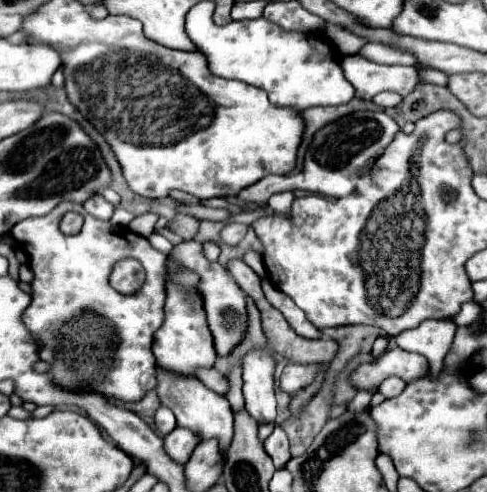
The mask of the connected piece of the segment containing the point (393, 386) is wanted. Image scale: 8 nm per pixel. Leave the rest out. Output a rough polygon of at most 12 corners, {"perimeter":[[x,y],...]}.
{"perimeter":[[398,377],[380,383],[380,393],[390,397],[400,395],[406,383]]}

